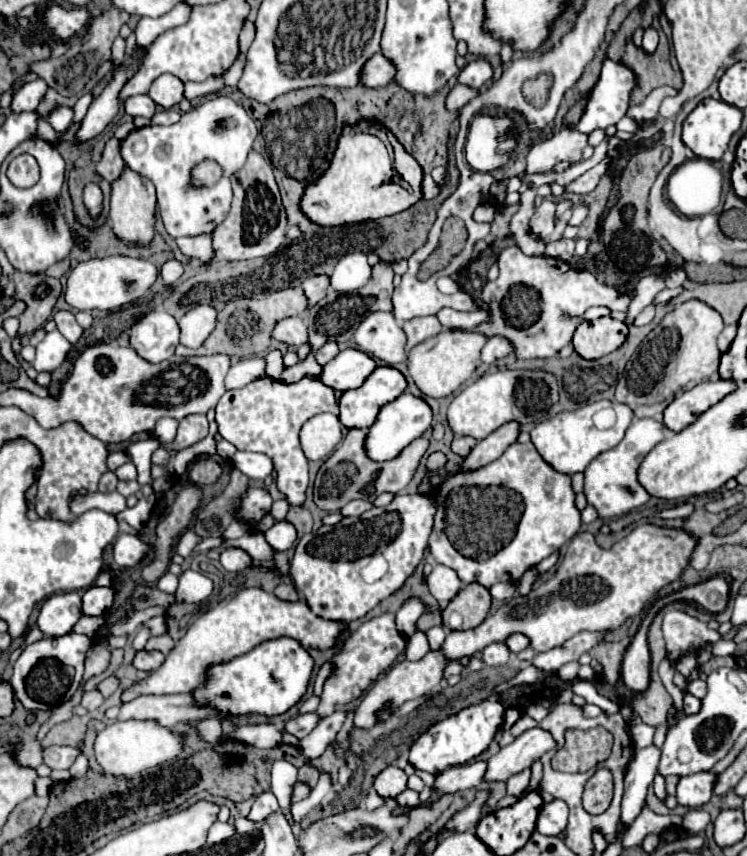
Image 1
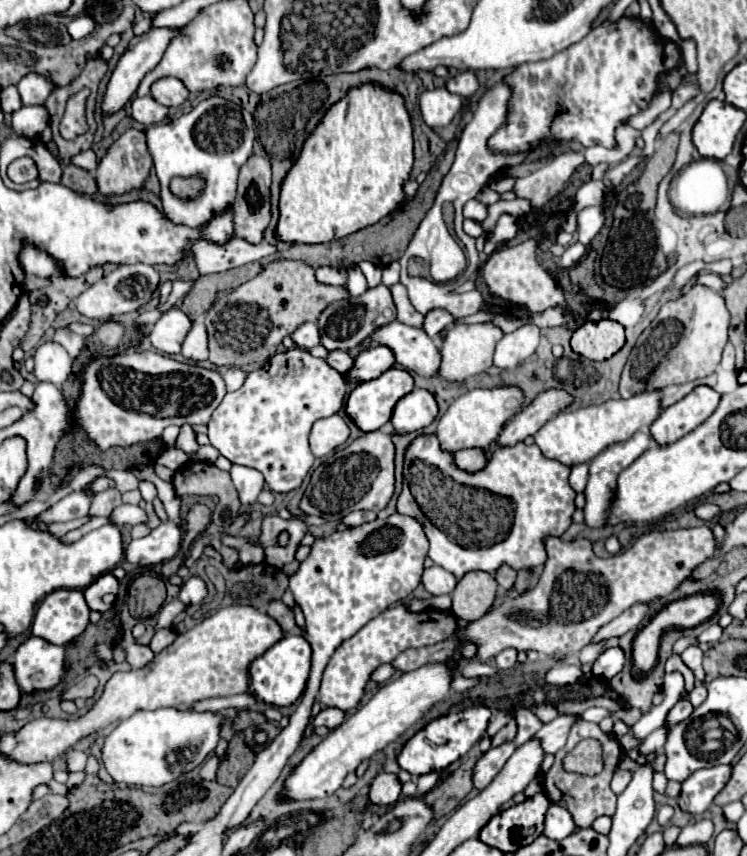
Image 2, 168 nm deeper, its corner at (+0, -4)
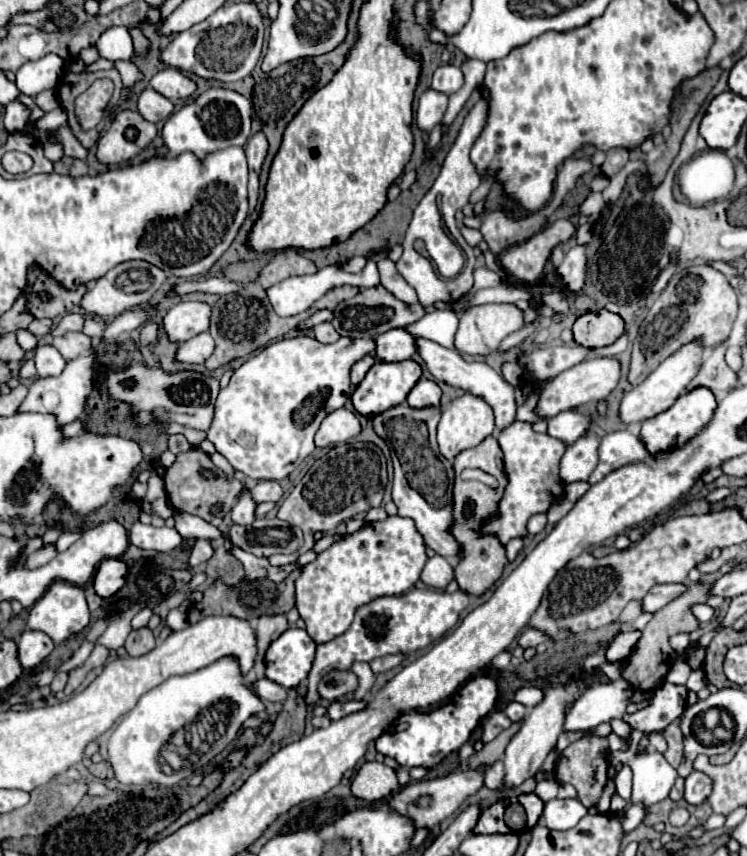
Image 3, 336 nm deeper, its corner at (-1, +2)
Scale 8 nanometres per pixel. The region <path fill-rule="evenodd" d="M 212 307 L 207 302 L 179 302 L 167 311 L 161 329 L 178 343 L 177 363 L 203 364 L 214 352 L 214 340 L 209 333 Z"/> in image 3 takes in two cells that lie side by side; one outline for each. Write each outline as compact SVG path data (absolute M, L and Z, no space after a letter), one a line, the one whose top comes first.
M181 301L167 311L161 329L173 343L185 342L209 331L211 314L212 307L207 302Z
M202 332L197 336L178 343L179 348L175 352L177 363L203 364L214 352L214 340L208 332Z

